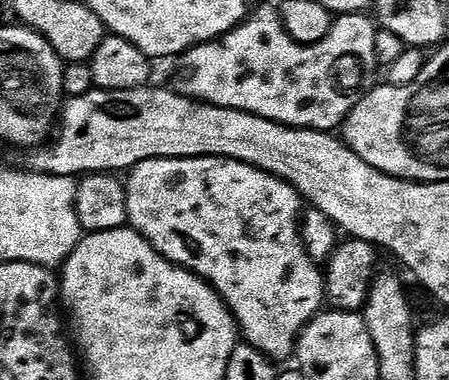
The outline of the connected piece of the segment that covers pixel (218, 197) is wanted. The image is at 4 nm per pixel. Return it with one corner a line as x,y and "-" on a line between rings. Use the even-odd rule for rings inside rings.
204,156
203,158
171,158
170,160
144,160
139,162
128,173
125,193
127,194
127,214
129,215
128,227
134,228
163,258
167,258
180,268
186,268
194,272
199,278
209,282
209,285
217,291
223,303
229,307
229,313
237,322
239,336
246,344
250,344
255,350
259,350
263,356
268,356
274,362
282,362
294,355
297,350
297,339
301,337
301,331
317,317
317,313
326,307
325,278
322,269
307,254
307,250
301,241
301,217
303,215
303,201
297,189
280,180
277,176
267,174
261,168
250,164
244,164
238,160
228,160
218,156

